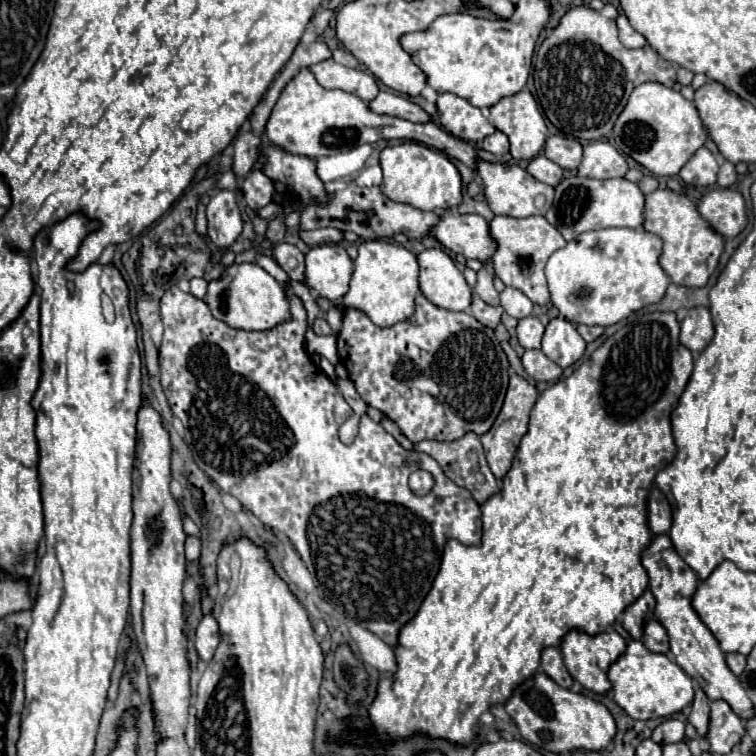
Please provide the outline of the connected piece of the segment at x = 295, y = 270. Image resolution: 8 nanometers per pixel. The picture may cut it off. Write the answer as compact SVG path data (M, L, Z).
M275 244L273 258L295 282L305 282L305 256L293 244Z

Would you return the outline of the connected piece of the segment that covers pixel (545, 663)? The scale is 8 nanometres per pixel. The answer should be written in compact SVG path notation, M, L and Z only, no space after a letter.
M545 648L541 654L541 670L553 678L559 686L563 688L571 688L573 686L573 678L567 672L565 664L563 664L563 656L557 648Z

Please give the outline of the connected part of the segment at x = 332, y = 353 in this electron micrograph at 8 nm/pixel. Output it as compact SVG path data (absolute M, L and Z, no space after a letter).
M309 326L309 330L305 332L305 342L309 346L309 354L319 354L319 356L327 358L333 366L339 362L335 336L317 336Z

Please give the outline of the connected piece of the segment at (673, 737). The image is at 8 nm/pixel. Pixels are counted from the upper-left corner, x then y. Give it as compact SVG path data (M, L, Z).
M669 718L665 722L661 722L655 730L651 740L657 744L671 744L671 742L681 742L685 738L685 724L681 720Z

